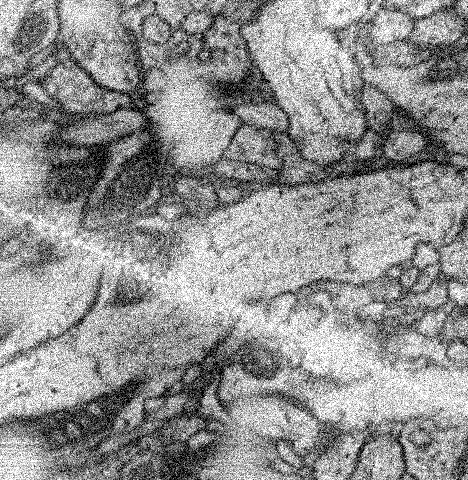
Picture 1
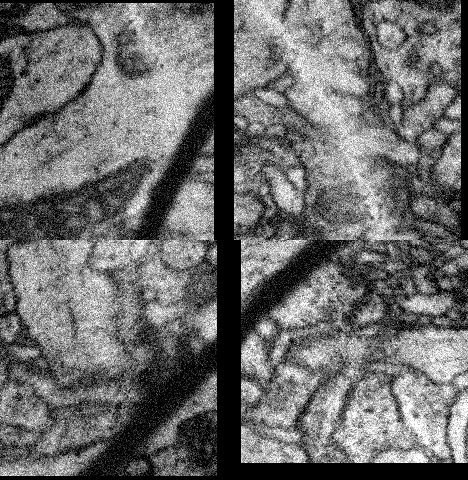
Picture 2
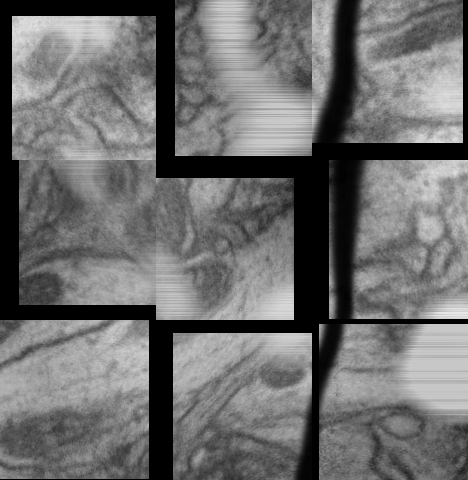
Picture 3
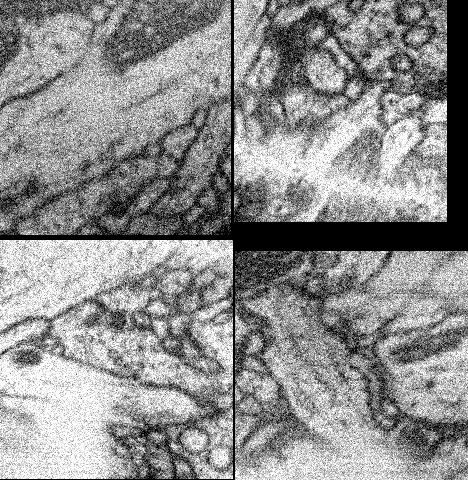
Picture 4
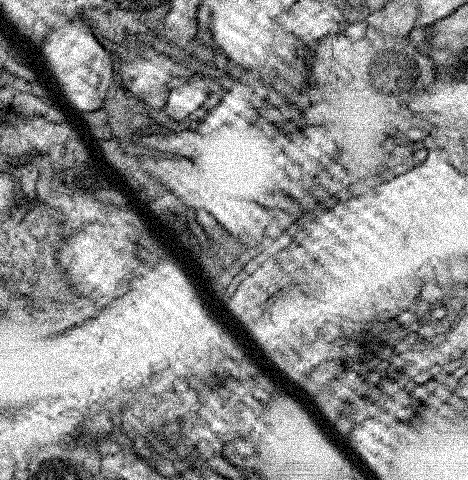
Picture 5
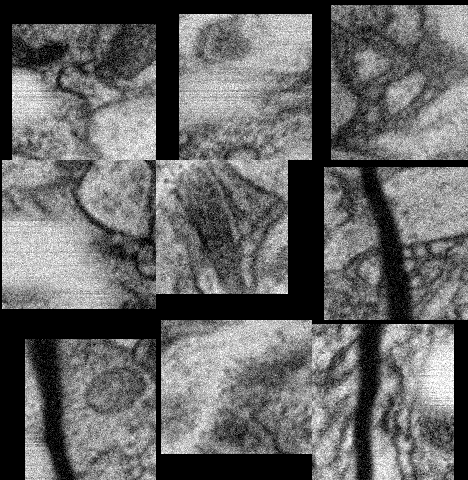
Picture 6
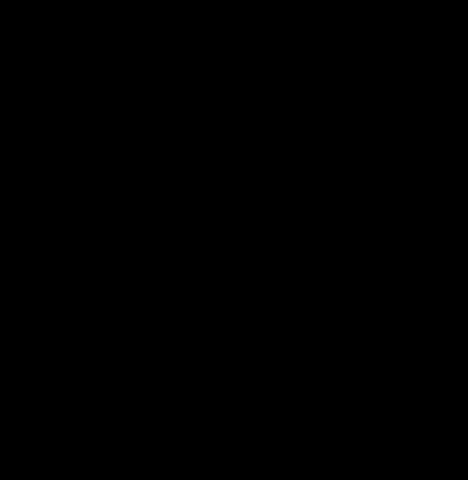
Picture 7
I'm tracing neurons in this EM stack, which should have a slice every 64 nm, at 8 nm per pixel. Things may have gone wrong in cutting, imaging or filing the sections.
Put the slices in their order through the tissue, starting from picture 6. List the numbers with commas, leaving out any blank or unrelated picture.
6, 5, 2, 1, 3, 4

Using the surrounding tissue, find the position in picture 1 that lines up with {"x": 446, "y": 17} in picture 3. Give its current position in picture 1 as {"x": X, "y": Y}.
{"x": 467, "y": 49}

